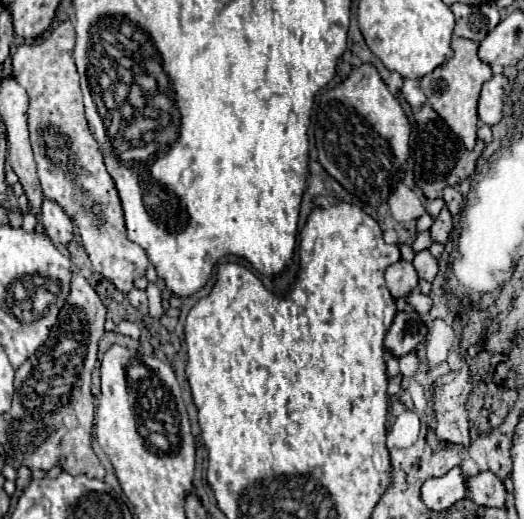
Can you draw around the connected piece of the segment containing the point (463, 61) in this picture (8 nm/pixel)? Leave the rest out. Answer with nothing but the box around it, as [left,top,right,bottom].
[422,39,492,151]

